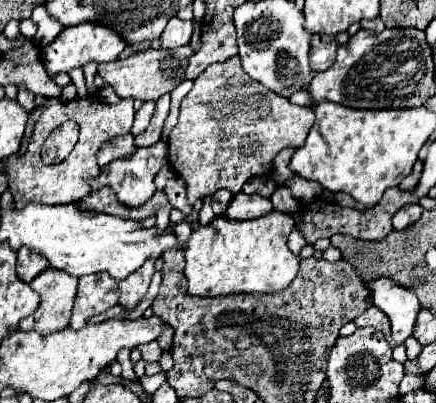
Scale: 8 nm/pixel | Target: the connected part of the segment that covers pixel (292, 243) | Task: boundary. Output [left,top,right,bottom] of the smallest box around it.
[288,228,308,256]

